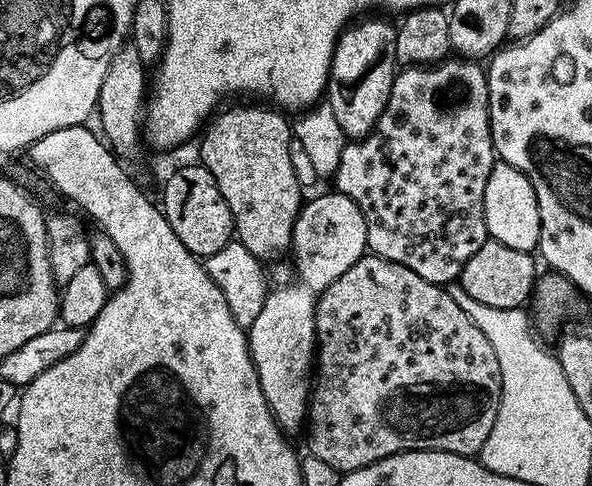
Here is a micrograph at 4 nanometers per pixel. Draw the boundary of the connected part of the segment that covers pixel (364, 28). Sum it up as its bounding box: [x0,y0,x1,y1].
[325,18,397,138]

